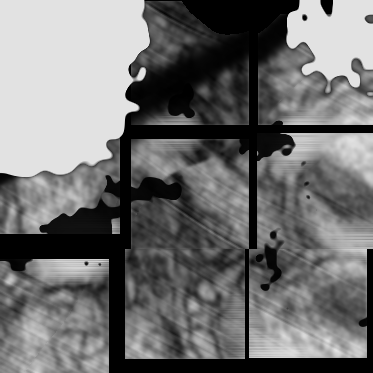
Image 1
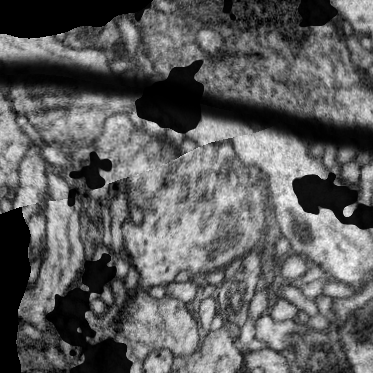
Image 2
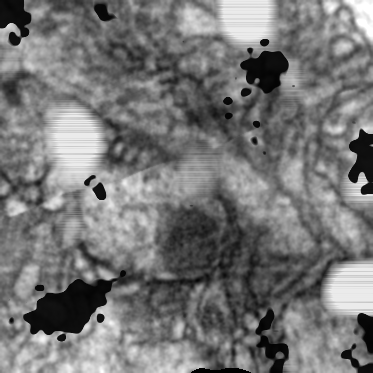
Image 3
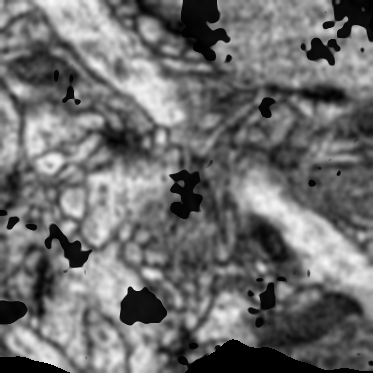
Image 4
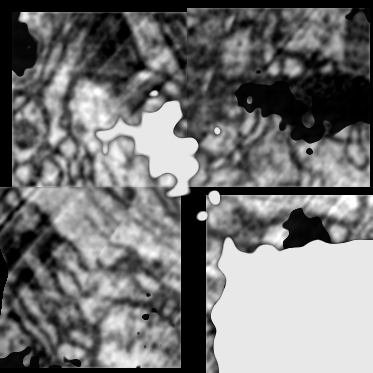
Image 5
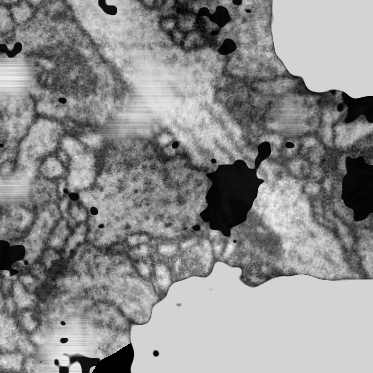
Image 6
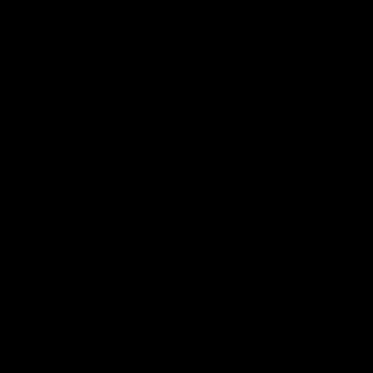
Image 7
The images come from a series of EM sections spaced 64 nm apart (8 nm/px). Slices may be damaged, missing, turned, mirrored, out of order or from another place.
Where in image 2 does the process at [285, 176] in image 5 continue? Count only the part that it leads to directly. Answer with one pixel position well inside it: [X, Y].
[144, 326]

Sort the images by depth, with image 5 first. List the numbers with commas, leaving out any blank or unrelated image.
5, 3, 1, 2, 6, 4

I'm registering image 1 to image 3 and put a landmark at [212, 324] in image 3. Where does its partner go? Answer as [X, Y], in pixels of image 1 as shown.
[163, 293]

